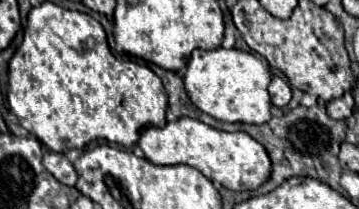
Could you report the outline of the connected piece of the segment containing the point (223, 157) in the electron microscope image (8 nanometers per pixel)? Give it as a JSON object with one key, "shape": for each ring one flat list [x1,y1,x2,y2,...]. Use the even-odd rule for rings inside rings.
{"shape":[[181,117,165,127,149,127,137,141,145,159,155,165,189,165,201,171,213,183,219,183,231,191,253,191,261,187,271,175,271,161,263,145,259,145,247,133,227,133,211,125,205,125,191,117]]}

